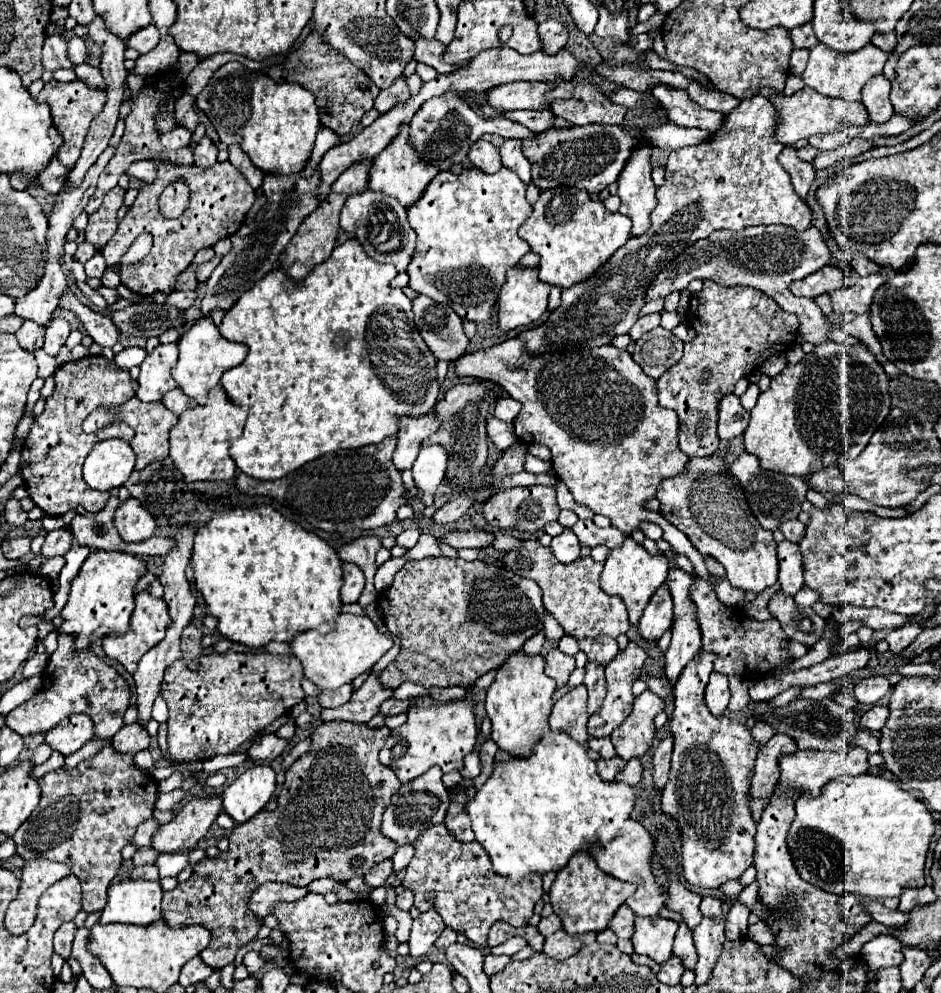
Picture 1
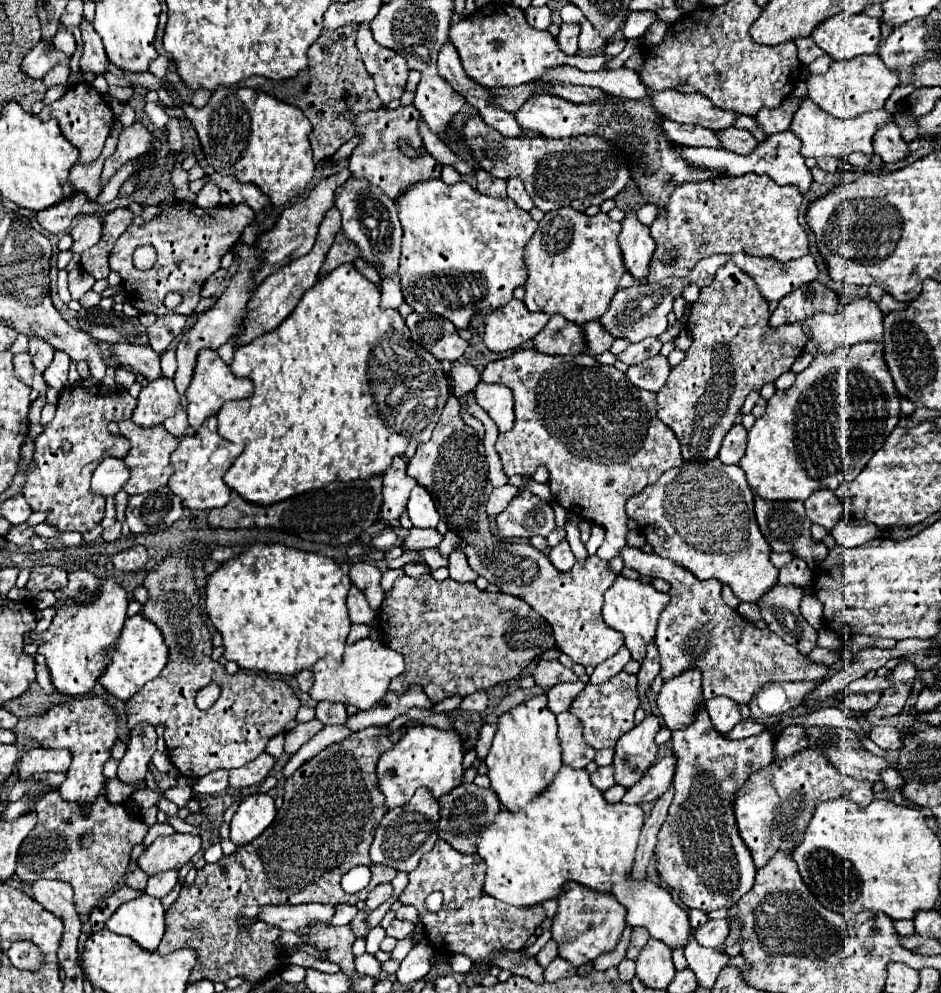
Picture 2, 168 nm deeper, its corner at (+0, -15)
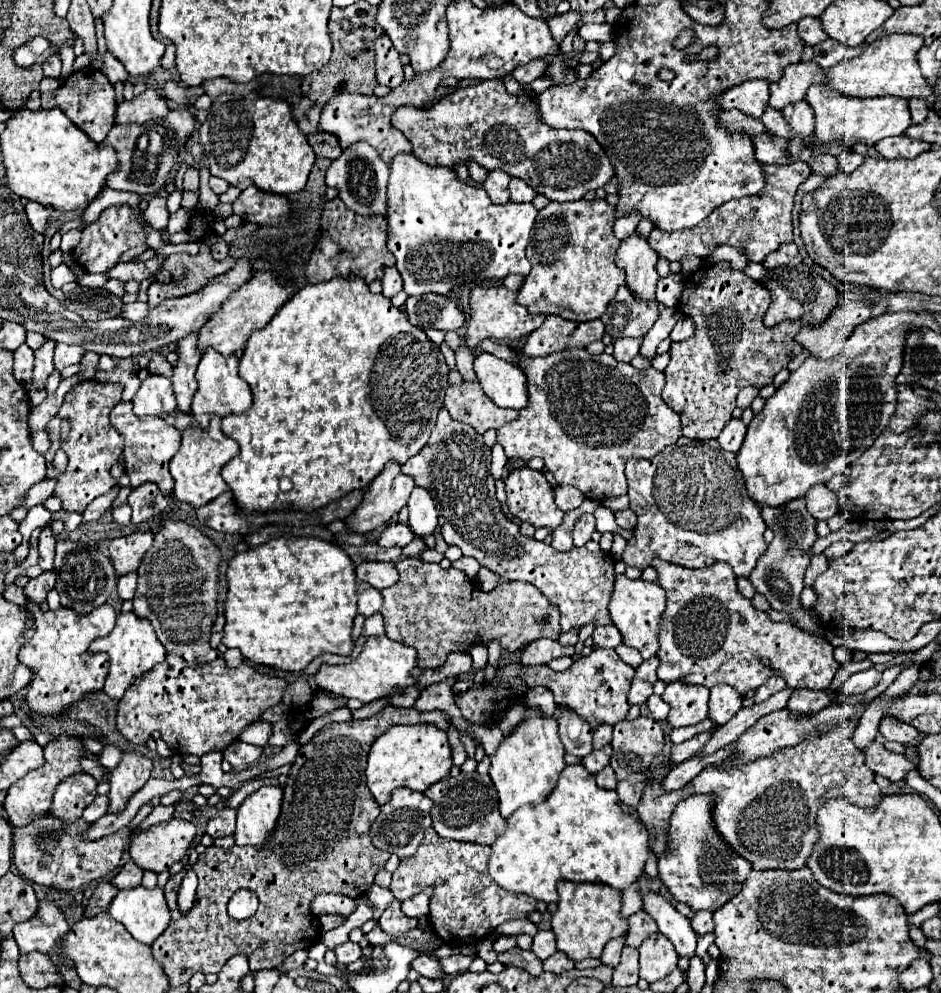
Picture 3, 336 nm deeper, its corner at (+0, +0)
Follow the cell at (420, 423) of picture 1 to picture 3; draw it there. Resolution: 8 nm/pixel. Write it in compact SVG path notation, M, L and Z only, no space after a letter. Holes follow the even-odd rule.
M386 464L386 468L374 478L374 484L364 492L362 504L352 512L350 518L346 518L346 524L352 532L370 532L378 526L386 524L394 514L400 512L402 506L406 506L410 492L414 488L414 478L402 474L400 464Z

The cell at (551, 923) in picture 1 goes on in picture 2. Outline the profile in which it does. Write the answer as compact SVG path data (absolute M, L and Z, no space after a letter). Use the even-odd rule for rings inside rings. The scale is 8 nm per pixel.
M550 939L550 941L542 947L542 951L536 955L536 961L538 961L540 967L548 967L556 957L558 957L558 945L554 943L554 939Z

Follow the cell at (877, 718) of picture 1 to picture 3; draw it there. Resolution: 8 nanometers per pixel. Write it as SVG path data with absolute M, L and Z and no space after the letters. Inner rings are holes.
M886 716L880 720L878 732L886 738L886 740L896 740L902 744L910 744L914 742L914 738L918 736L918 730L902 720L894 720L892 716Z

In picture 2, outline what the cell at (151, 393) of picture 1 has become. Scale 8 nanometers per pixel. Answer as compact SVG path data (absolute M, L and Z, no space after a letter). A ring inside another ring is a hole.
M156 379L154 383L148 383L140 397L138 405L132 413L132 421L140 427L154 427L160 425L164 419L172 417L180 405L180 395L174 387L172 379Z

